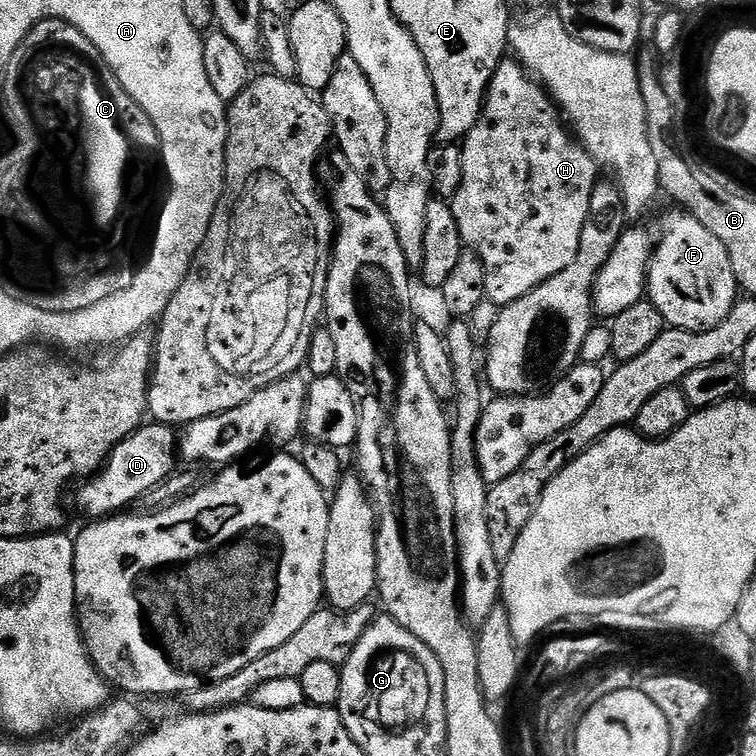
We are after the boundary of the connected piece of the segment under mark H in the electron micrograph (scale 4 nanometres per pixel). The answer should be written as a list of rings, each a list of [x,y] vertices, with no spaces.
[[[505,58],[501,60],[500,65],[498,65],[494,70],[491,82],[488,83],[488,93],[484,95],[484,111],[480,113],[480,116],[478,119],[476,119],[476,125],[471,128],[471,130],[468,132],[468,135],[465,136],[462,141],[462,147],[460,148],[460,183],[456,185],[450,196],[450,203],[454,212],[454,218],[458,222],[458,230],[462,234],[464,243],[467,245],[470,251],[472,251],[473,254],[478,257],[482,266],[484,267],[484,295],[489,301],[493,300],[493,302],[496,303],[496,306],[503,306],[509,304],[510,302],[514,302],[518,298],[522,298],[530,290],[534,290],[538,287],[539,284],[549,280],[549,278],[554,274],[558,274],[562,270],[566,270],[566,266],[572,264],[574,258],[576,257],[578,246],[580,245],[580,239],[582,238],[582,226],[586,226],[586,218],[589,216],[590,212],[590,194],[598,182],[598,175],[596,176],[596,172],[598,173],[598,165],[596,161],[593,160],[592,155],[588,152],[587,147],[585,147],[585,145],[580,142],[575,144],[572,139],[574,139],[573,133],[569,131],[569,129],[562,123],[561,113],[558,111],[556,105],[552,103],[552,97],[549,96],[547,92],[545,92],[544,85],[541,84],[539,80],[529,76],[527,70],[525,70],[525,68],[520,65],[519,60],[515,58]]]

